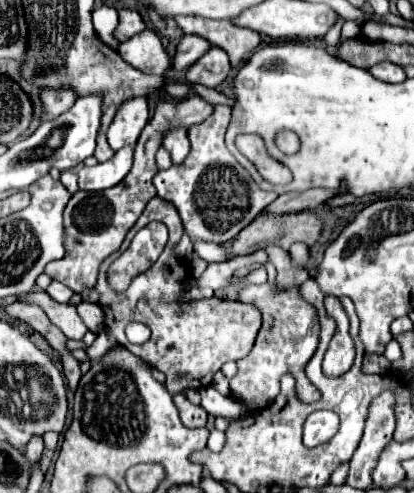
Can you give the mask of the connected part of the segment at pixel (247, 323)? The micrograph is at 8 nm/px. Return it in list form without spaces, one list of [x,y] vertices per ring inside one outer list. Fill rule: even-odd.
[[[153,198],[147,208],[143,210],[141,218],[135,222],[135,226],[129,230],[121,250],[117,250],[117,254],[107,256],[107,260],[103,260],[103,266],[99,268],[99,278],[95,284],[95,290],[99,294],[99,304],[103,306],[103,312],[109,308],[115,314],[115,330],[117,330],[117,342],[119,346],[131,350],[135,356],[147,360],[149,364],[153,364],[157,370],[161,370],[167,376],[165,388],[169,390],[169,394],[179,394],[185,388],[203,388],[209,386],[213,380],[213,374],[229,360],[239,360],[245,358],[249,354],[249,350],[255,344],[257,332],[261,328],[261,314],[257,306],[245,304],[245,302],[231,302],[231,300],[219,300],[219,298],[211,298],[211,300],[191,300],[191,302],[181,302],[179,294],[185,294],[185,286],[183,280],[187,280],[187,266],[183,264],[183,260],[175,254],[175,244],[179,242],[183,234],[183,224],[179,218],[179,212],[175,210],[175,206],[167,204],[163,198]],[[159,220],[163,224],[167,224],[169,228],[169,242],[165,252],[159,256],[159,260],[145,272],[139,274],[129,290],[123,296],[115,296],[107,284],[105,284],[105,272],[109,268],[109,264],[117,258],[117,254],[121,254],[137,230],[141,230],[143,226],[147,226],[149,222]],[[119,304],[127,304],[131,308],[131,316],[119,318],[117,312],[127,312],[127,306],[119,306]],[[127,320],[135,320],[135,322],[143,322],[151,328],[151,338],[145,344],[131,344],[127,342],[127,338],[123,336],[123,326],[127,324]]]

